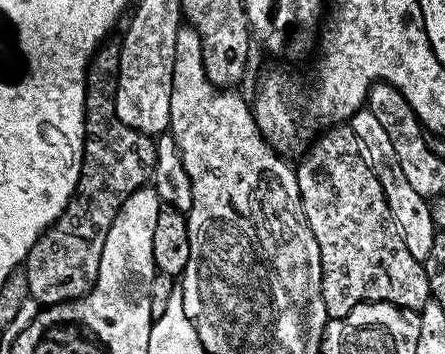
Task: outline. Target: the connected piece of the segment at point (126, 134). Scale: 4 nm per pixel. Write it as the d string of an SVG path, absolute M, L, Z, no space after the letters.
M103 42L86 68L86 144L80 160L78 184L74 195L69 205L62 210L60 218L42 232L42 236L34 242L32 249L26 254L24 270L28 277L30 298L35 299L40 305L67 303L69 299L80 299L92 290L100 273L100 253L104 253L104 241L108 237L108 229L112 229L112 221L116 221L116 213L120 213L124 201L128 201L128 197L132 197L136 189L151 182L154 173L155 140L124 125L124 121L116 117L114 90L118 84L119 44L110 42Z

